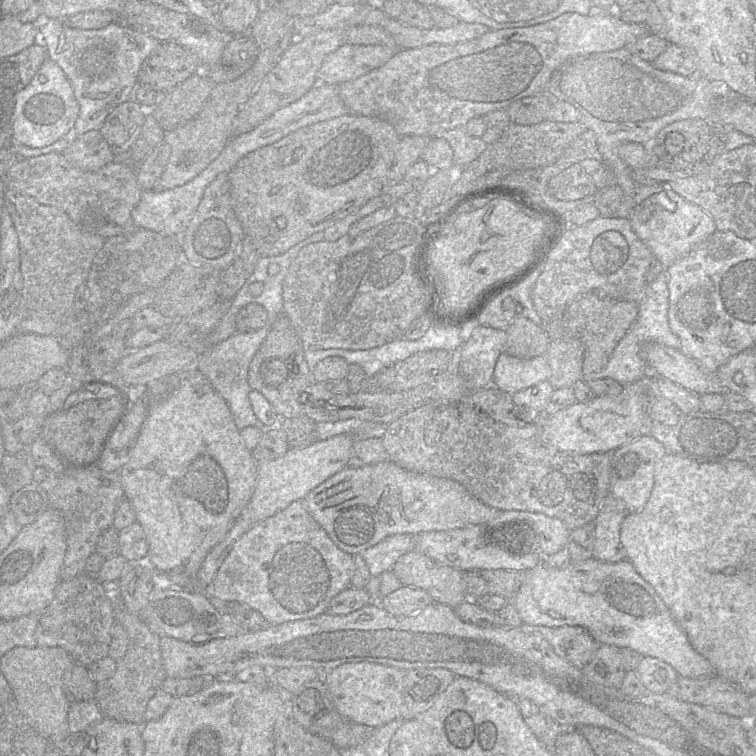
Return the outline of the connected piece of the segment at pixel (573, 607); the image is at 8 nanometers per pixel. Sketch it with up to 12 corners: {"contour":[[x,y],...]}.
{"contour":[[624,559],[523,572],[524,624],[715,676]]}

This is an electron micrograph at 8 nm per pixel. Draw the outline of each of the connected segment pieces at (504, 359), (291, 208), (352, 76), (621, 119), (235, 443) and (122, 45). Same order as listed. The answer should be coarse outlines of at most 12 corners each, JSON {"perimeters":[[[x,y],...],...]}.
{"perimeters":[[[502,352],[492,385],[510,395],[548,381],[546,355]],[[348,113],[239,160],[233,299],[285,253],[385,193],[400,137]],[[345,43],[323,61],[317,82],[340,85],[388,62],[382,45]],[[627,48],[570,59],[546,93],[576,107],[628,218],[619,147],[713,118],[724,82],[659,70]],[[199,369],[119,472],[170,588],[250,501],[258,463]],[[42,18],[35,44],[78,102],[78,137],[133,98],[160,43],[123,23]]]}

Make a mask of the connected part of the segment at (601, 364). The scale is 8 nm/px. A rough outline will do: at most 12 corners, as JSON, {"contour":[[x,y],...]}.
{"contour":[[589,292],[562,312],[585,347],[583,374],[605,368],[639,312]]}

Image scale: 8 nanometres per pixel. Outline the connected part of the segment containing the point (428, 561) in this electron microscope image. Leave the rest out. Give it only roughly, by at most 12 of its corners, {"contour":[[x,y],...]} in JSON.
{"contour":[[412,550],[390,569],[404,586],[457,607],[463,572]]}

